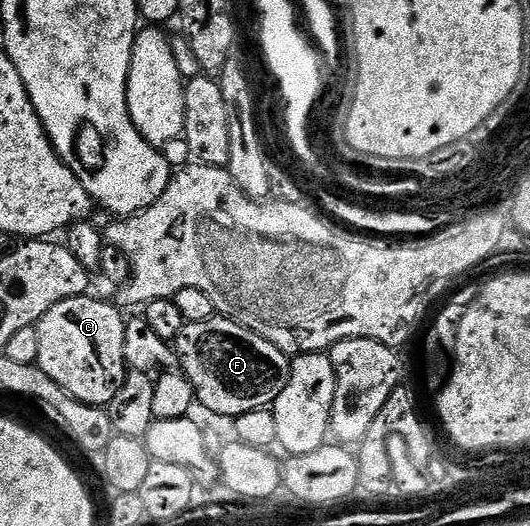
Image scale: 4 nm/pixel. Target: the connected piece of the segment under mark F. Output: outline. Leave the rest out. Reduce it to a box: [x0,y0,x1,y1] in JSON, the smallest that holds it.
[176,316,290,420]

